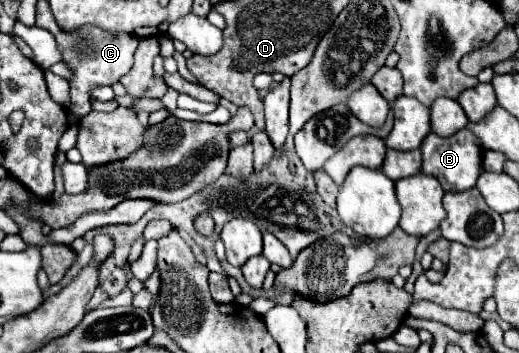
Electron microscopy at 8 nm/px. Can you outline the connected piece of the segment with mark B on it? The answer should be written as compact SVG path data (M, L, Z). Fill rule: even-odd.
M463 128L461 132L457 132L453 136L447 136L447 138L437 136L435 132L429 132L429 136L423 138L421 152L423 152L423 172L429 176L435 176L445 192L461 192L461 190L473 188L479 174L483 172L481 142L467 128Z

